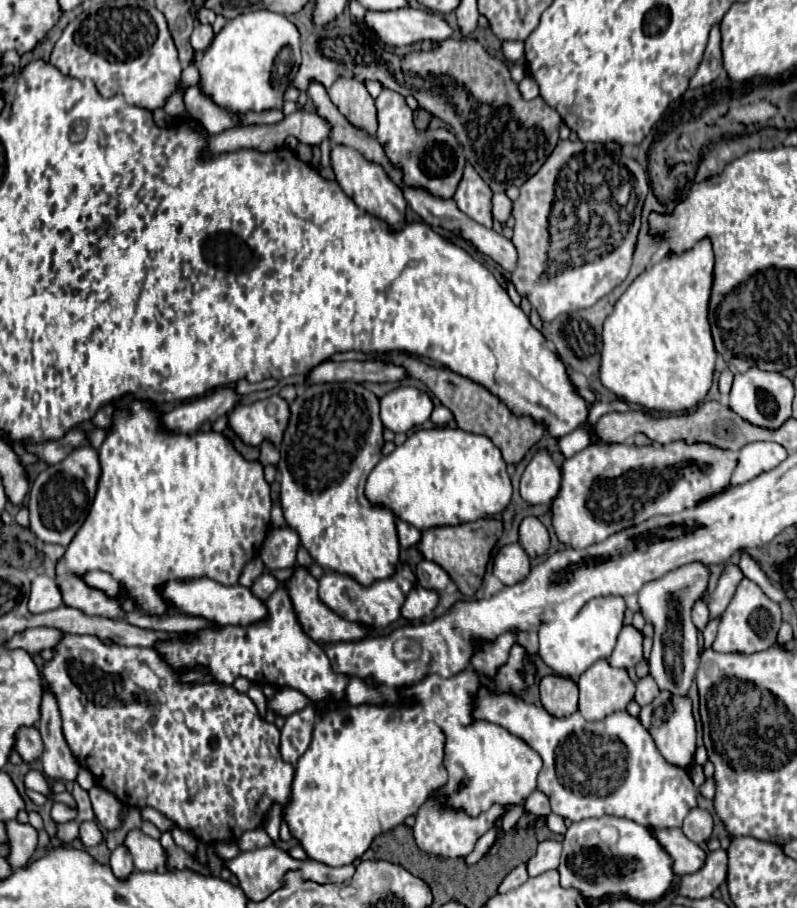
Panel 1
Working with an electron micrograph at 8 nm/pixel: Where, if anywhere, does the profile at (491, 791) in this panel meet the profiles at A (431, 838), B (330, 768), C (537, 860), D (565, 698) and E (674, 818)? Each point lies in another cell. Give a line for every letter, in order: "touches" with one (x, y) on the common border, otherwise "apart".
A: touches (462, 811)
B: touches (443, 763)
C: apart
D: apart
E: touches (522, 740)

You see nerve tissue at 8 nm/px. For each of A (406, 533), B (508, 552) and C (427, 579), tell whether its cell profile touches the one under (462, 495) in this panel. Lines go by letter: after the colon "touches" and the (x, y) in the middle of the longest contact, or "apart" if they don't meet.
A: touches (409, 523)
B: apart
C: apart

